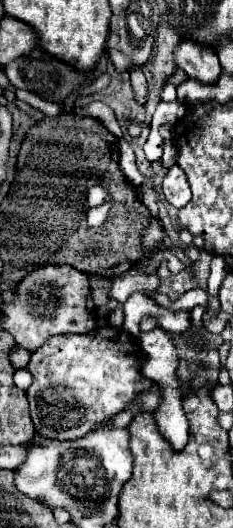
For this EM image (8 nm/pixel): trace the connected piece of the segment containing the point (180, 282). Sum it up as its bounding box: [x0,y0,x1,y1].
[157,250,212,302]

